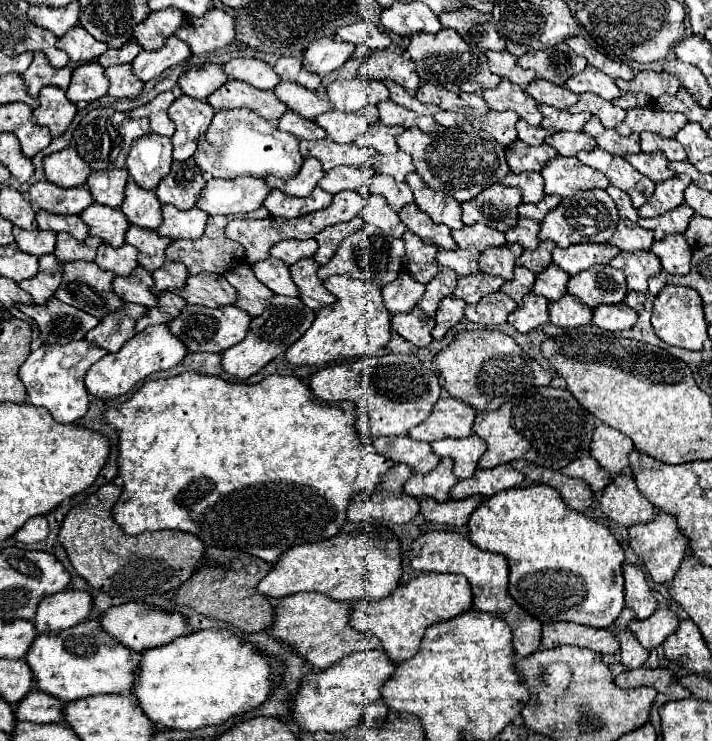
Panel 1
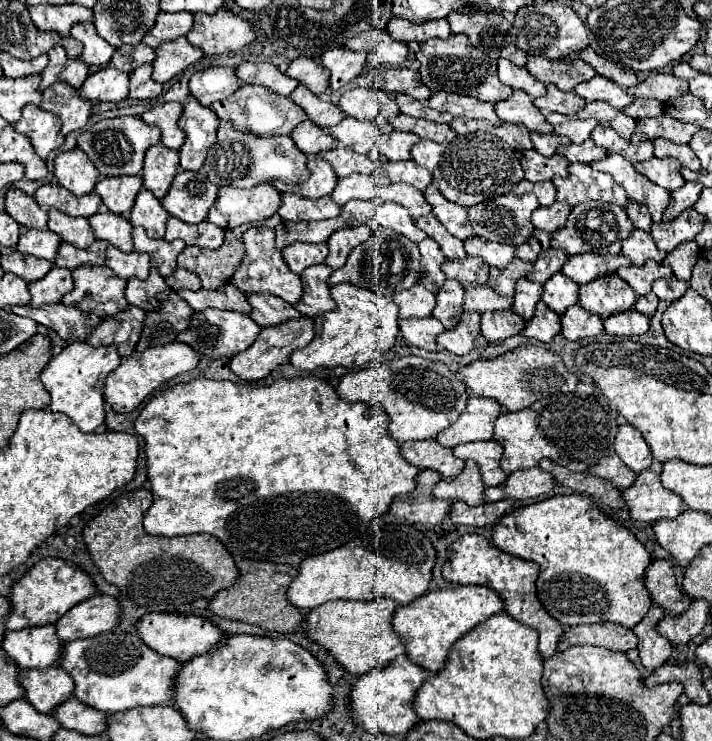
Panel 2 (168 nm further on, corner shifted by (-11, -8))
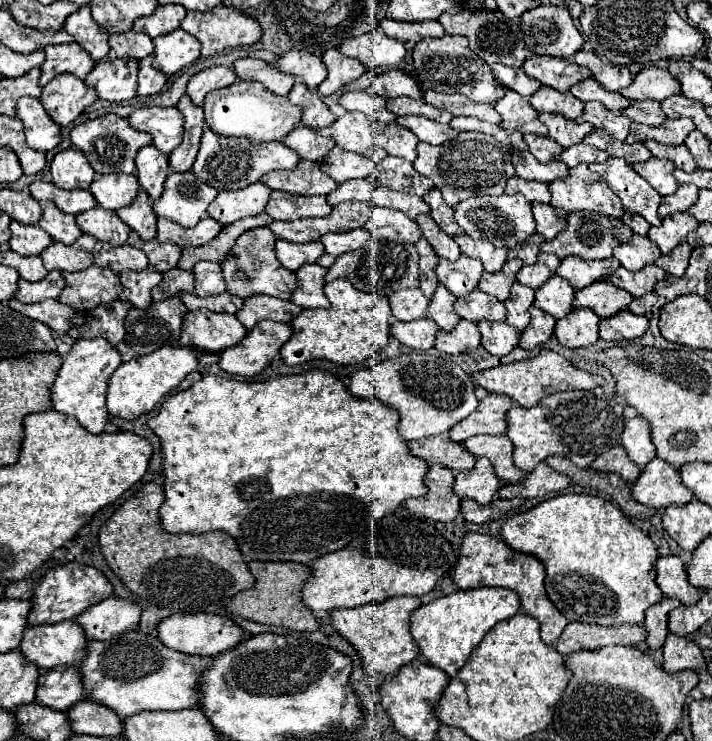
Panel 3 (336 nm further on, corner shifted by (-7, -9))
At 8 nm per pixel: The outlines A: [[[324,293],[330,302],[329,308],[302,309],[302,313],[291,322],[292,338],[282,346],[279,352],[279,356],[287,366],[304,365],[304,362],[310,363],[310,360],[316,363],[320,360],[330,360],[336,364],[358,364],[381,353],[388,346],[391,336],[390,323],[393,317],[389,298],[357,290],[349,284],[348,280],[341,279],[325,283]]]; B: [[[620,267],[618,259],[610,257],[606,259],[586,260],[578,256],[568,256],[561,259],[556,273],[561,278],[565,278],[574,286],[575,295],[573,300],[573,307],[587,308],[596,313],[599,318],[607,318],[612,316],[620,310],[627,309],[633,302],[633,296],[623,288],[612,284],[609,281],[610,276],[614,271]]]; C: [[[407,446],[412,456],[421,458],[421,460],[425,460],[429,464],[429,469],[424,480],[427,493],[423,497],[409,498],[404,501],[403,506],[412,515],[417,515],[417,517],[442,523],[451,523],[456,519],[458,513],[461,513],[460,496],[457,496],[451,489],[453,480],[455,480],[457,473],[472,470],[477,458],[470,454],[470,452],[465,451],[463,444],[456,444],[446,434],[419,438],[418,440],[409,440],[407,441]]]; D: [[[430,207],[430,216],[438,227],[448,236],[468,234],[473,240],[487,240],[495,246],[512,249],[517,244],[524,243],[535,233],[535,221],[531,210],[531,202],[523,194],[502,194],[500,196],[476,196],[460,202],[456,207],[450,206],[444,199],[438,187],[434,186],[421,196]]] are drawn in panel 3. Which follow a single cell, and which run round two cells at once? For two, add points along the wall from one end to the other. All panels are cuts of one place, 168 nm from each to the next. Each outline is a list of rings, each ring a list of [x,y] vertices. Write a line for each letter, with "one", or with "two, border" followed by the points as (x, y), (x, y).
A: one
B: two, border (608, 280), (596, 280), (584, 287), (575, 289)
C: two, border (429, 465), (431, 463), (440, 463), (456, 473)
D: two, border (455, 207), (453, 217), (464, 232)

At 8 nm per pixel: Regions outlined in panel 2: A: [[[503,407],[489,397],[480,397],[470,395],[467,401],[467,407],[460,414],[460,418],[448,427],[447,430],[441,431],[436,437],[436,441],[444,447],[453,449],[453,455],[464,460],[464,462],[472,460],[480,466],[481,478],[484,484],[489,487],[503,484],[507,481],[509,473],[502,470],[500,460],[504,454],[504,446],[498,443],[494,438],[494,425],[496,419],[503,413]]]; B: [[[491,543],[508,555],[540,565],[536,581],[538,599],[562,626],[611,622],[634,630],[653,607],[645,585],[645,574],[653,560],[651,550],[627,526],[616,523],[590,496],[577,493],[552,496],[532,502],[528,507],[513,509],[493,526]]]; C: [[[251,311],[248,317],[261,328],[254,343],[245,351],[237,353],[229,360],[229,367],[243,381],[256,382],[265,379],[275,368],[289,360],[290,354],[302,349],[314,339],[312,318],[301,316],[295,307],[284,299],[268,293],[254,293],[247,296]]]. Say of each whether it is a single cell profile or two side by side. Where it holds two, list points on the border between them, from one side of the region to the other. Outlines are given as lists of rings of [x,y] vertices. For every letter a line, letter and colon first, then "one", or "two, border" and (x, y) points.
A: two, border (492, 438), (487, 440), (471, 440), (457, 444), (452, 448)
B: one
C: two, border (301, 316), (281, 322), (261, 328)

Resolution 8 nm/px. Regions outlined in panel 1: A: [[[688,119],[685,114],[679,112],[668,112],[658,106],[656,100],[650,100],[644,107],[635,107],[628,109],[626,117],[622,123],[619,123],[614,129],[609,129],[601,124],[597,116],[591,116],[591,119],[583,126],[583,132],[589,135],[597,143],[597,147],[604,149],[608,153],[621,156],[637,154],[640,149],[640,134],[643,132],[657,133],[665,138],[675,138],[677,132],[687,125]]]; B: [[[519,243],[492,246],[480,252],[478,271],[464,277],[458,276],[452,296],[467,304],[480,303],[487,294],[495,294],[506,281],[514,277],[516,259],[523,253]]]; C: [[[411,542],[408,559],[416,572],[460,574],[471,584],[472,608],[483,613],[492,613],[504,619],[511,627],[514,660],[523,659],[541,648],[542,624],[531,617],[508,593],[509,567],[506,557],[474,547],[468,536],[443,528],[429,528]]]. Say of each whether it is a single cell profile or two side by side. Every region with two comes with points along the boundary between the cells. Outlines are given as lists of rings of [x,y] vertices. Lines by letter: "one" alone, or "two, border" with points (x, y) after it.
A: two, border (614, 128), (624, 135), (631, 132), (639, 134)
B: two, border (478, 271), (498, 275), (504, 280)
C: one

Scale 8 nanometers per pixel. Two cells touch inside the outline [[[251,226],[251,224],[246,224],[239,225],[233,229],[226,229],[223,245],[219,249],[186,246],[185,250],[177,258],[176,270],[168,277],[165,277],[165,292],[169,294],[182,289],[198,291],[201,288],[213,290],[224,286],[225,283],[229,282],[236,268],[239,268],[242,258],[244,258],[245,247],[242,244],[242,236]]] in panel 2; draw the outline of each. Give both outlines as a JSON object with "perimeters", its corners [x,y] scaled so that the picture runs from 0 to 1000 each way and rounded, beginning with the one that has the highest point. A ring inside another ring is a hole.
{"perimeters":[[[[346,302],[317,309],[313,331],[308,336],[261,332],[249,348],[249,362],[275,368],[287,390],[299,391],[315,386],[343,348],[340,318],[353,305]]],[[[247,362],[240,371],[232,374],[235,397],[250,394],[256,390],[265,390],[265,393],[278,393],[284,389],[284,382],[281,374],[270,366],[263,366],[263,363]]]]}

